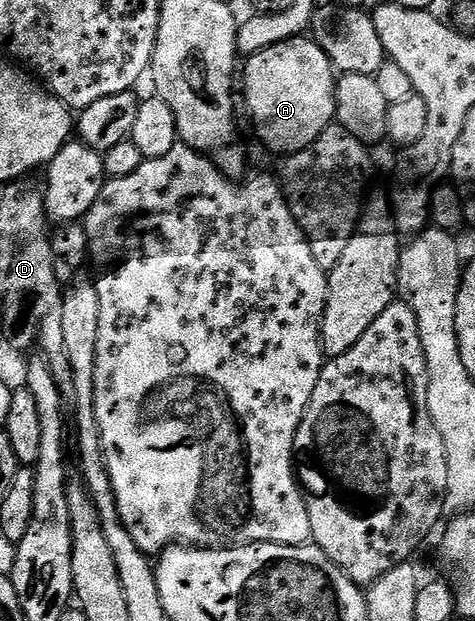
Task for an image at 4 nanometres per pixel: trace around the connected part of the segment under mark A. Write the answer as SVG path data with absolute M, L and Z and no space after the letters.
M300 37L297 39L286 39L281 41L277 45L273 45L269 49L261 49L261 53L250 56L246 60L247 68L242 68L241 79L243 75L243 91L241 91L242 98L247 101L247 108L251 114L251 122L253 124L254 130L259 131L259 135L263 138L263 143L267 147L272 147L275 151L283 151L282 153L290 153L293 151L300 151L305 149L311 143L316 143L316 141L321 137L321 133L327 127L332 126L336 122L335 117L335 84L337 82L337 72L334 67L332 67L329 57L325 52L323 52L318 45L315 44L314 38L311 37Z

